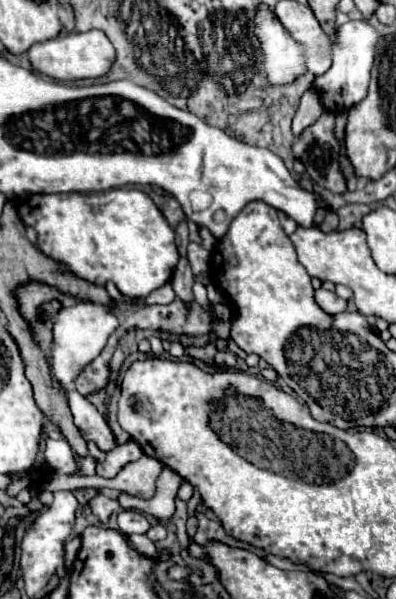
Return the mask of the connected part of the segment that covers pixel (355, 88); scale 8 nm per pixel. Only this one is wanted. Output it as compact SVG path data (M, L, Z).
M365 19L347 21L337 29L337 39L333 43L333 65L323 77L315 79L315 89L321 93L325 109L337 113L365 99L367 87L369 87L369 71L375 59L377 39L379 39L379 33Z

